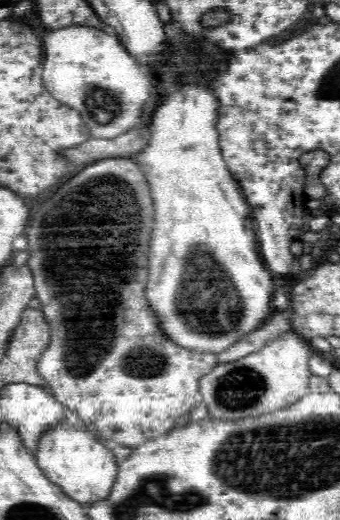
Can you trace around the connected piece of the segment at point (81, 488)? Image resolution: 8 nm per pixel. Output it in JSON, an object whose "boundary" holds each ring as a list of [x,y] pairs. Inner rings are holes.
{"boundary":[[[62,424],[46,429],[44,436],[37,442],[34,455],[44,475],[75,501],[96,504],[104,501],[112,492],[118,474],[116,457],[111,448],[86,426],[75,428]]]}

